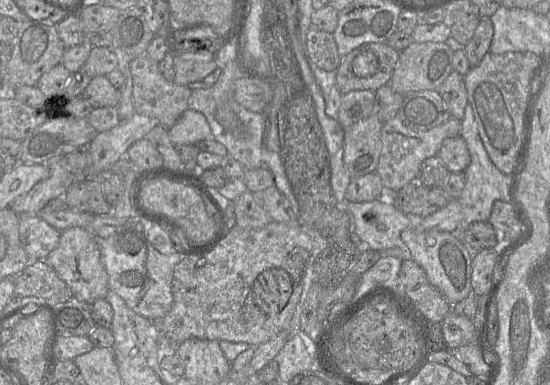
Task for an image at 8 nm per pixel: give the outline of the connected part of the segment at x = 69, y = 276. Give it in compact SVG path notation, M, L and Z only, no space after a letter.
M81 227L61 231L58 246L45 259L67 284L73 297L88 304L103 299L109 292L109 276L105 269L98 244L92 234Z

